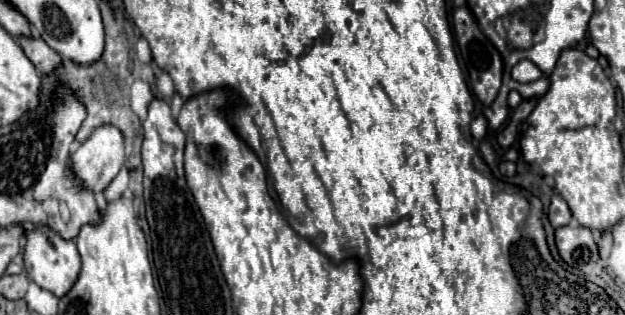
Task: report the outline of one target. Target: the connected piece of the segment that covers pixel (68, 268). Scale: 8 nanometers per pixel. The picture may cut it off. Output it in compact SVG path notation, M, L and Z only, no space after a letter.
M40 225L34 229L24 231L26 245L24 245L24 267L28 277L40 285L42 289L52 291L56 297L62 297L70 291L74 285L78 273L80 273L80 255L76 249L74 239L62 239L54 229L48 225Z

